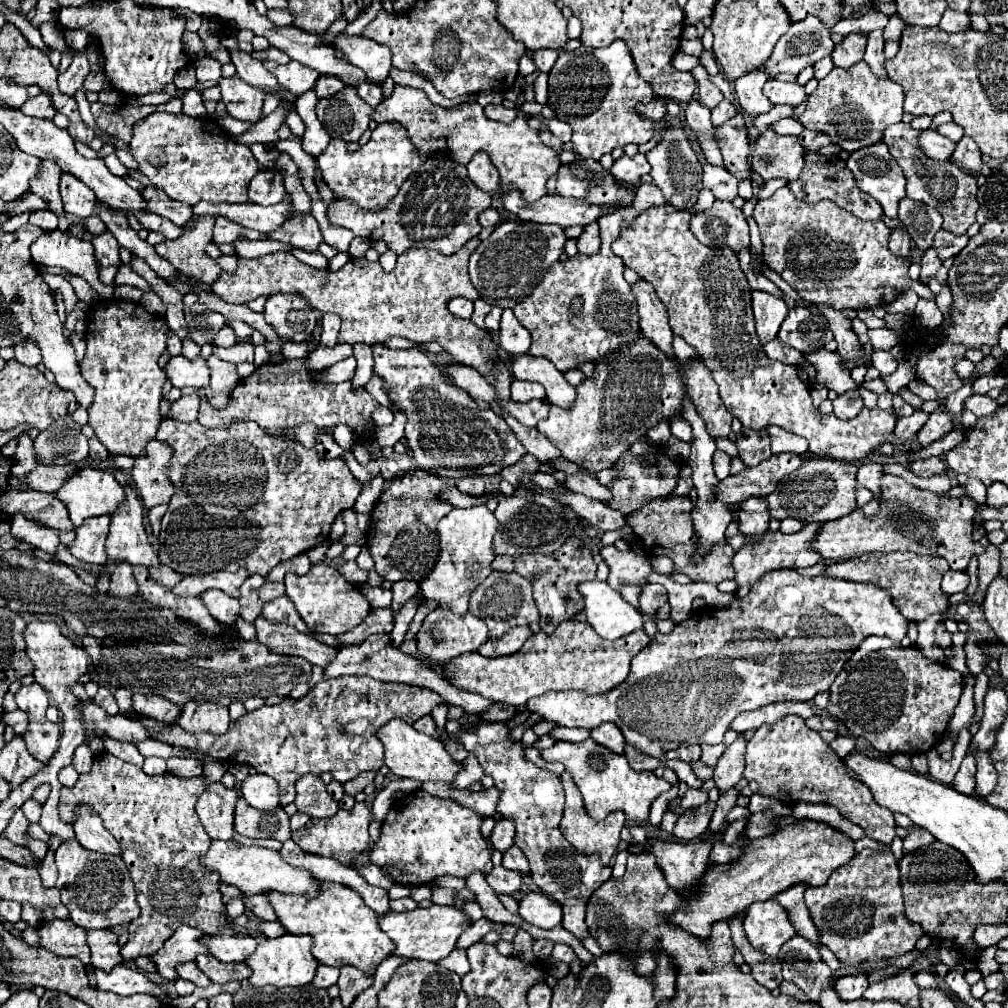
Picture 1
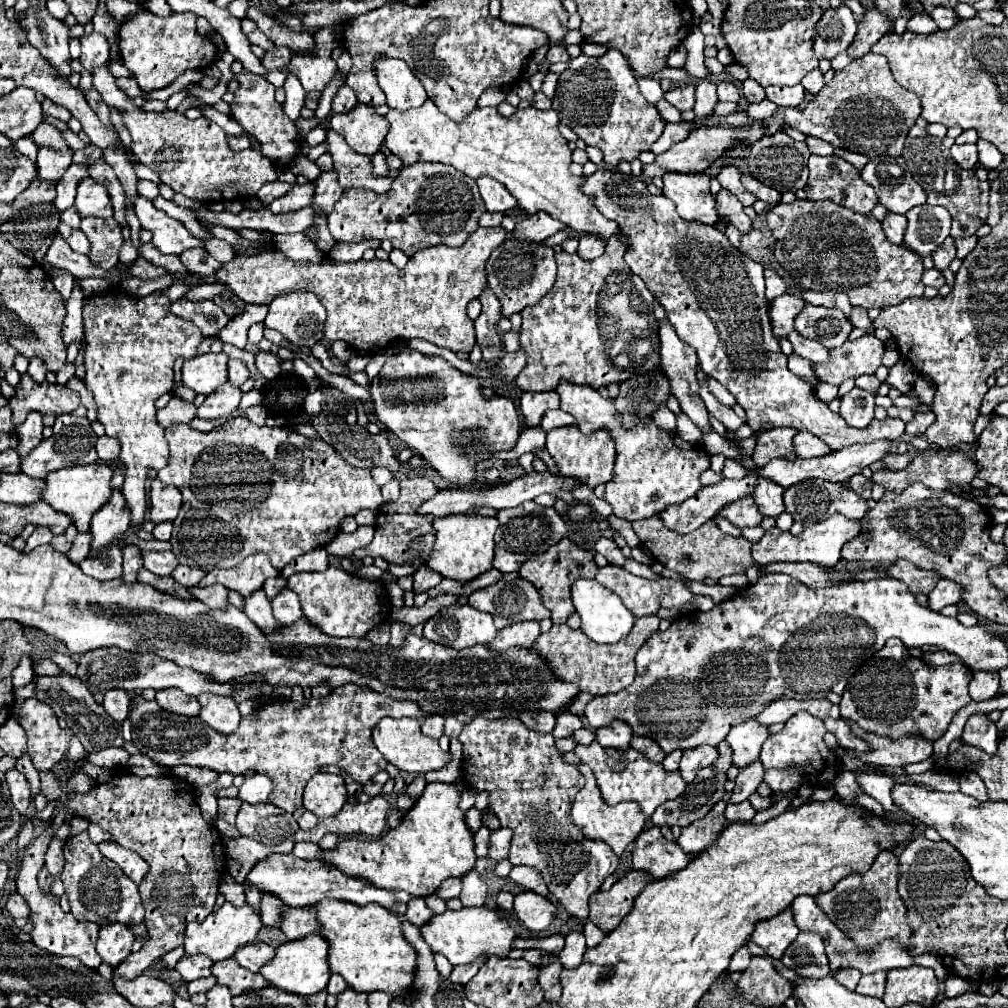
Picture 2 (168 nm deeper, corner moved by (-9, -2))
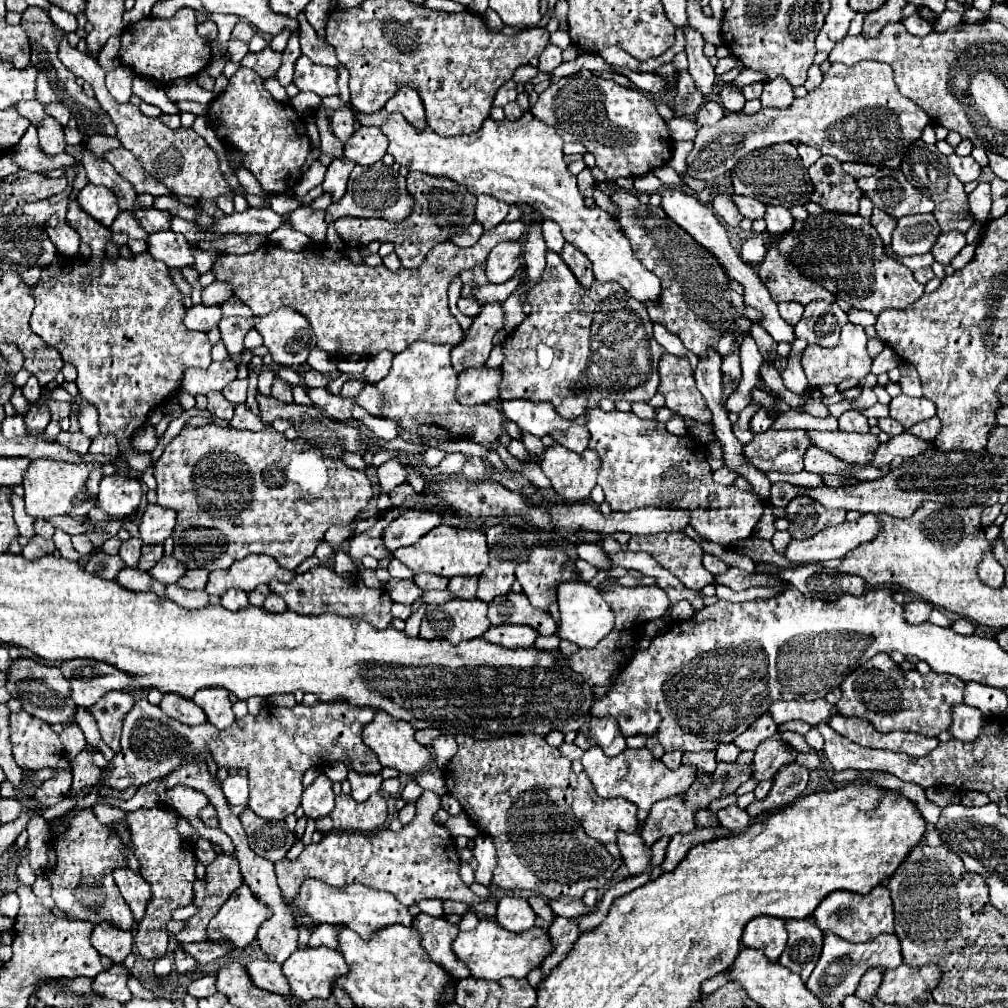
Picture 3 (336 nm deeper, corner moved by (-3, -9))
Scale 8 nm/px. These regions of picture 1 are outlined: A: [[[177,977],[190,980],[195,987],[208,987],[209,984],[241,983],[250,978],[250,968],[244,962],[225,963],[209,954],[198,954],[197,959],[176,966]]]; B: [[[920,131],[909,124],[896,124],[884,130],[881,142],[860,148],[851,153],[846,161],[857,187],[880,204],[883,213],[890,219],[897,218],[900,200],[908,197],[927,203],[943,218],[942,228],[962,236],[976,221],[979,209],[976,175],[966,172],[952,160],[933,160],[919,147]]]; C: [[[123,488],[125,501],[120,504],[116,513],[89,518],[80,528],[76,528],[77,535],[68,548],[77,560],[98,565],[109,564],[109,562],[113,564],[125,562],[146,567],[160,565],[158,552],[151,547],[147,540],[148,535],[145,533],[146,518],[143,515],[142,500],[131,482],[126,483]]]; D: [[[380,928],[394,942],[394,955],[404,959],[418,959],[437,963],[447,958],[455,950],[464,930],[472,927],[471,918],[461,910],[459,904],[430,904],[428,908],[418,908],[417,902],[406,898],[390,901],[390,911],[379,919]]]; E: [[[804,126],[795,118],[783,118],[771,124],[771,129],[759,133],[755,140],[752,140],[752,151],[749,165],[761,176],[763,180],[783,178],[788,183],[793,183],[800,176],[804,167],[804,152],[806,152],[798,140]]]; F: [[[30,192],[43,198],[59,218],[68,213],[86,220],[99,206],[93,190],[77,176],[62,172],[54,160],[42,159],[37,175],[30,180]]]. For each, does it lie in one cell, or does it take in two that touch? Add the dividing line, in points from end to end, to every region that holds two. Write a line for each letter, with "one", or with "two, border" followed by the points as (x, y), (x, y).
A: two, border (193, 961), (202, 971), (212, 982)
B: two, border (882, 140), (905, 178), (906, 196)
C: two, border (111, 515), (105, 541), (105, 552), (109, 561)
D: two, border (417, 908), (400, 912), (390, 911)
E: two, border (771, 129), (780, 134), (795, 135), (797, 137)
F: two, border (64, 173), (59, 179), (58, 186), (61, 206), (65, 212)

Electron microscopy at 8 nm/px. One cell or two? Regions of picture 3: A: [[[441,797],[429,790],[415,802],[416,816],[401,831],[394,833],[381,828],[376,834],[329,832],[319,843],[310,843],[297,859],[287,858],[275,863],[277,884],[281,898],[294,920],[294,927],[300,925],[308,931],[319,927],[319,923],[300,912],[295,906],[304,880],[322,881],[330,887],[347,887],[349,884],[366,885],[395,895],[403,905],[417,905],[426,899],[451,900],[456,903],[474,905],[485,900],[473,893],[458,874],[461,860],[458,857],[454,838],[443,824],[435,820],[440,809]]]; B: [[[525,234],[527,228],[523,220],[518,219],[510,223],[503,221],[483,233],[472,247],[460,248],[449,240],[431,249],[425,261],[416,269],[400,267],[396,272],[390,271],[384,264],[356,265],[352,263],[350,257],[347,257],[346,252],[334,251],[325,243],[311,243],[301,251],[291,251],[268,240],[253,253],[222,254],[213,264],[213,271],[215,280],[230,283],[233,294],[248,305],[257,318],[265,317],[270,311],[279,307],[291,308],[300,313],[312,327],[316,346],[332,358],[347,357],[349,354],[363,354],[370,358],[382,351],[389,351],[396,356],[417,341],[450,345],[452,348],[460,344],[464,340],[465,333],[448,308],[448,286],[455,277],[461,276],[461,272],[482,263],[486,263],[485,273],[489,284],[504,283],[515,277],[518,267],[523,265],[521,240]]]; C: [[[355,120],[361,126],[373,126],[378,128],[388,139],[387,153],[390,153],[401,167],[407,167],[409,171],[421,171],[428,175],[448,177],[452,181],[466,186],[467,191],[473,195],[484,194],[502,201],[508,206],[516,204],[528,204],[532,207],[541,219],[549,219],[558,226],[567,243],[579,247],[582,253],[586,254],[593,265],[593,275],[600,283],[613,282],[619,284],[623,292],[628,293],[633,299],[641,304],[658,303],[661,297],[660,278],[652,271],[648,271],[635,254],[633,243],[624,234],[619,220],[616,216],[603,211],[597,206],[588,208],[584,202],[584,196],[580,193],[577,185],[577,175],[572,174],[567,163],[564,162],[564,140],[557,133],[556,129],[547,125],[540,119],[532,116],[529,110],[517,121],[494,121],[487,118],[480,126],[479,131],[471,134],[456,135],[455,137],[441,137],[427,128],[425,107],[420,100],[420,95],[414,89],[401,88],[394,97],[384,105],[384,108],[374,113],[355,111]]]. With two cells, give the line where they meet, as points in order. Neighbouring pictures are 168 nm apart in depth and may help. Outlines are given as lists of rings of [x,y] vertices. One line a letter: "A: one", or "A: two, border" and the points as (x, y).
A: one
B: two, border (520, 241), (502, 240), (487, 255), (485, 262)
C: two, border (384, 108), (389, 111), (397, 111), (417, 131), (422, 131), (426, 128)

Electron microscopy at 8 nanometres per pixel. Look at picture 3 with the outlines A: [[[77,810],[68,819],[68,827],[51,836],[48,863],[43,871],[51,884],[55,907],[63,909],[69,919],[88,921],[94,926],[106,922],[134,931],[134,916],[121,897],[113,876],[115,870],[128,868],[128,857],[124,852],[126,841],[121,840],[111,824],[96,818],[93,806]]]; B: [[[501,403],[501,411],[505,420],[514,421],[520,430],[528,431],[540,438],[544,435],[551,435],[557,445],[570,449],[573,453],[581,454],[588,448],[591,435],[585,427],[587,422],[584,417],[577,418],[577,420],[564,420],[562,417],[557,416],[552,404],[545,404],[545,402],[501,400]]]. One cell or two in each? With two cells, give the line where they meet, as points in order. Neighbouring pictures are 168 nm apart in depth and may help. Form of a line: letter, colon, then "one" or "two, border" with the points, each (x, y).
A: one
B: two, border (584, 426), (573, 424), (563, 431), (555, 431), (550, 434)

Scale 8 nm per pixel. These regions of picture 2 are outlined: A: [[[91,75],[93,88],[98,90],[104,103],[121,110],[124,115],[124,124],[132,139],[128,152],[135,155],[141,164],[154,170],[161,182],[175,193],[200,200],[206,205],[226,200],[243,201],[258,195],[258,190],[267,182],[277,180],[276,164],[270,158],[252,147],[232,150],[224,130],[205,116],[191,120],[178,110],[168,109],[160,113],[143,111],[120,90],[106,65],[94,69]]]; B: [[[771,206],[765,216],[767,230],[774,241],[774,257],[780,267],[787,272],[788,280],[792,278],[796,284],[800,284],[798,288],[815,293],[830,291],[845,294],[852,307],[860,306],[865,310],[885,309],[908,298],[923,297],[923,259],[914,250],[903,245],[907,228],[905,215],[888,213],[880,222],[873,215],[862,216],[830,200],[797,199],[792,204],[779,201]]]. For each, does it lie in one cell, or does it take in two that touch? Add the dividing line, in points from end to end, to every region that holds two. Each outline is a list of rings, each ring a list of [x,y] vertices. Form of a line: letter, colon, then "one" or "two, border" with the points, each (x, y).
A: one
B: two, border (881, 222), (885, 237), (895, 245), (903, 245)

